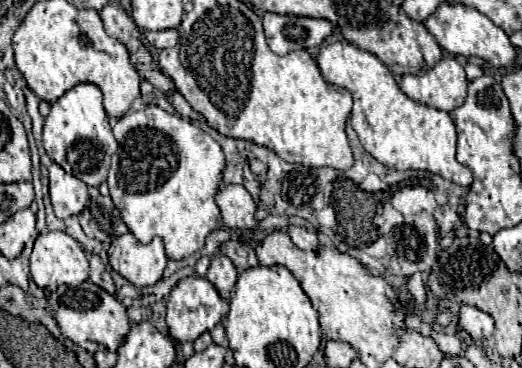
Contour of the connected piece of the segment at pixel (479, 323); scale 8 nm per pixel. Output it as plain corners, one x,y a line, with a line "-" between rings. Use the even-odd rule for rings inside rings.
462,305
460,309
460,327
476,341
476,339
490,339
494,333
494,319
480,311
478,307

